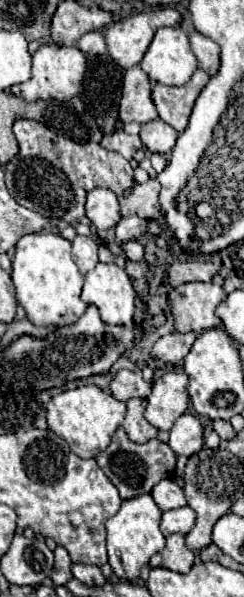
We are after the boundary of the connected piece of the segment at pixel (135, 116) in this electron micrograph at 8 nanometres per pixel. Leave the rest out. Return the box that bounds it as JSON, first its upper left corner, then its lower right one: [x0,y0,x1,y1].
[120,67,158,123]

